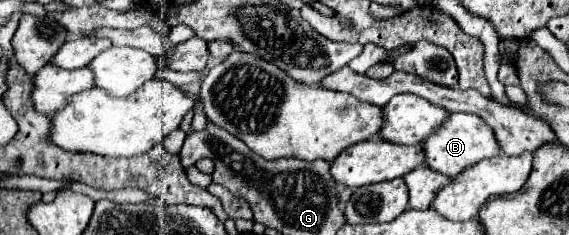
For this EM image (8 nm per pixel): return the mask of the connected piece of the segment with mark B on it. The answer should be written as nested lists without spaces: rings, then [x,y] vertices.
[[[451,113],[447,123],[435,135],[431,135],[427,143],[423,143],[423,149],[425,149],[427,165],[451,177],[457,177],[465,169],[479,163],[481,159],[495,157],[501,153],[501,145],[495,139],[495,133],[491,131],[491,127],[483,119],[479,119],[479,115],[467,115],[467,113]]]

